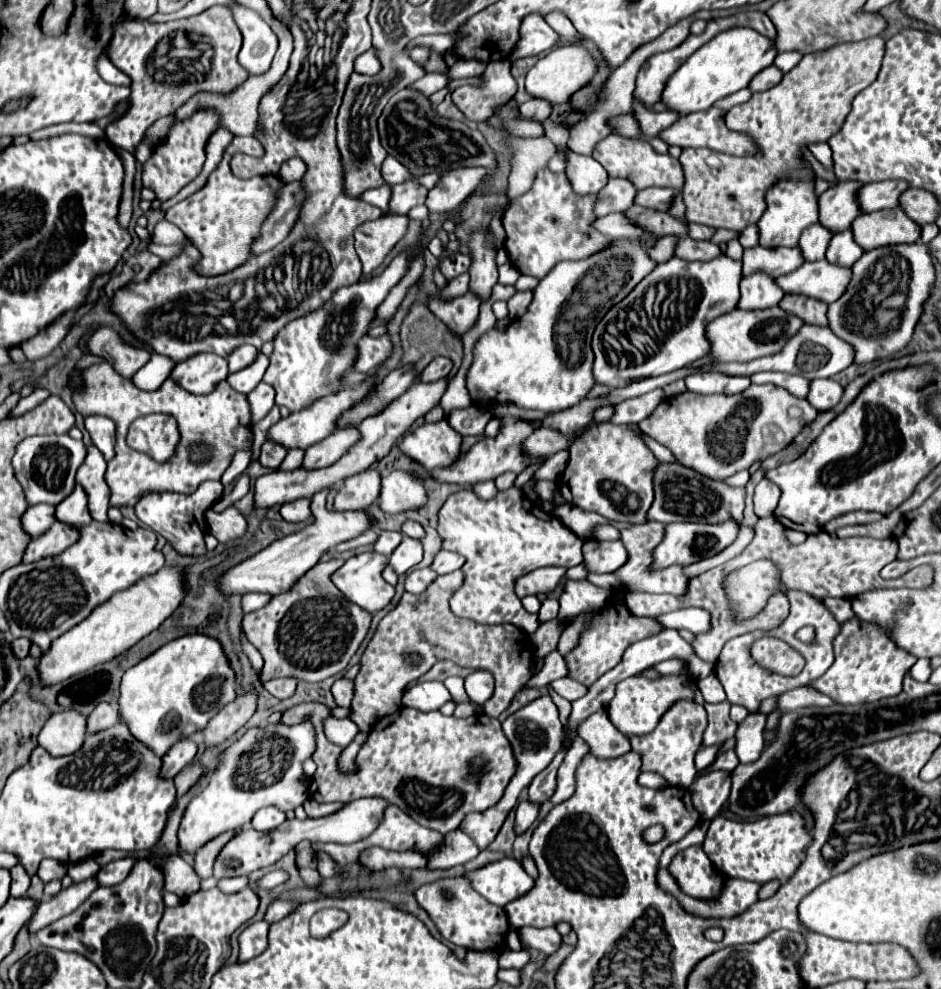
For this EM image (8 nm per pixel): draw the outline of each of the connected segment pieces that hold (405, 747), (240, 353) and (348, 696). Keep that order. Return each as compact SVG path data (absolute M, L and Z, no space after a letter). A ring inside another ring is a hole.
M303 703L281 715L283 725L297 725L303 719L311 719L313 729L317 731L317 747L311 755L317 771L309 779L309 797L317 803L321 803L321 799L323 803L331 803L355 801L361 797L383 797L417 819L423 827L445 835L447 831L457 829L467 813L493 807L503 797L507 783L517 771L511 743L497 719L489 719L485 713L469 719L457 719L445 717L441 711L423 713L401 707L401 711L385 717L373 727L369 739L357 753L359 771L345 777L339 773L337 765L343 748L331 745L325 739L323 720L329 716L331 709L319 703ZM473 755L485 755L485 759L489 759L489 767L485 767L477 779L461 779L461 771L465 771L465 763L469 763Z
M241 345L241 347L237 347L237 349L227 357L227 361L229 361L229 373L235 373L235 371L247 367L249 363L253 363L253 359L257 357L257 353L259 353L259 351L257 351L253 345Z
M349 679L335 681L331 693L333 693L337 707L349 707L351 699L353 699L353 681L349 681Z

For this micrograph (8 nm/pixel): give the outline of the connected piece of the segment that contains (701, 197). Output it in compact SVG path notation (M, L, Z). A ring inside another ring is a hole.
M869 37L833 47L825 55L805 55L795 69L783 75L779 85L763 93L753 93L747 103L727 111L727 127L749 135L761 149L757 155L733 157L711 149L683 149L679 161L685 171L681 195L687 207L687 221L737 233L757 223L765 211L765 191L769 185L787 175L811 175L801 147L815 141L829 141L841 129L855 95L877 79L883 51L885 41Z

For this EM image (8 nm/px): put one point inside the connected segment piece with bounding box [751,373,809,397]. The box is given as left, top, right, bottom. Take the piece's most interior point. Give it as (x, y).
(795, 384)

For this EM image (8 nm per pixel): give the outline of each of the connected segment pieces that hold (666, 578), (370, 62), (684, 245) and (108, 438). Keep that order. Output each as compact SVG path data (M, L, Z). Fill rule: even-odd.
M643 523L643 525L635 525L631 529L623 529L621 531L621 541L625 543L627 551L629 551L629 563L625 563L625 567L621 567L621 571L615 571L615 575L625 583L627 591L649 591L649 593L675 593L675 595L685 595L685 587L687 587L687 577L681 573L681 567L665 567L665 569L651 569L653 563L653 549L661 543L665 535L665 525L661 523Z
M371 51L359 55L355 61L355 71L361 75L377 75L379 69L381 69L381 63L377 63L377 59Z
M681 237L675 245L675 257L685 259L685 261L709 261L721 255L721 249L713 245L711 241L695 241L691 237Z
M87 415L85 429L91 435L93 445L103 453L107 461L115 457L115 423L105 415Z

